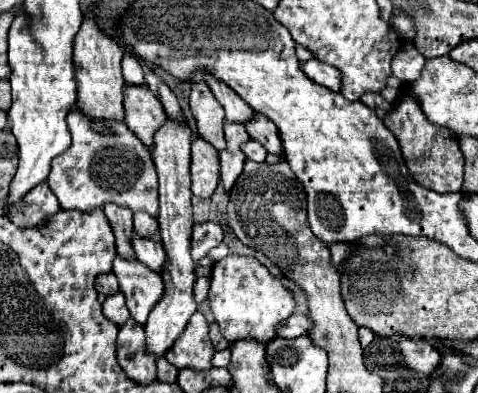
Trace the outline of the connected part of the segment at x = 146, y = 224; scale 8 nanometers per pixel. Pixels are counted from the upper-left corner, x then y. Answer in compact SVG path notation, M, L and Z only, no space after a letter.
M134 212L134 230L142 238L152 238L158 232L158 220L146 212Z

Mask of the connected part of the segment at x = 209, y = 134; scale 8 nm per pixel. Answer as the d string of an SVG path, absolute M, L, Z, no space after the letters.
M202 80L192 82L190 112L196 120L198 136L204 138L206 142L210 142L216 150L224 150L226 148L224 130L222 130L222 126L224 126L224 108L214 98L208 84L202 82Z

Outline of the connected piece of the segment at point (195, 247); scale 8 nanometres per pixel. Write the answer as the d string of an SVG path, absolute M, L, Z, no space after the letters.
M204 222L200 226L194 226L192 232L192 258L198 262L206 256L206 252L214 246L218 246L224 238L224 230L222 226L214 224L214 222Z

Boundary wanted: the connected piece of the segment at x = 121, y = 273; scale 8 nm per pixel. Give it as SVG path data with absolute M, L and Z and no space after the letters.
M118 254L112 262L112 272L118 278L118 286L126 298L126 308L130 310L130 316L144 326L152 306L160 300L160 294L164 292L164 282L160 274L148 270L148 266L138 260L126 260Z

